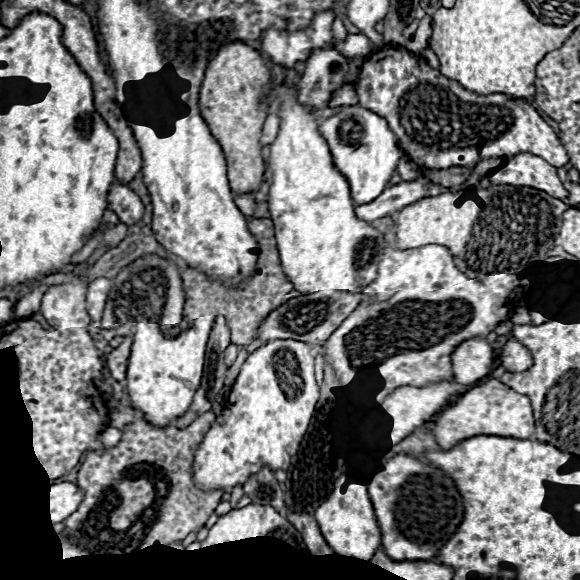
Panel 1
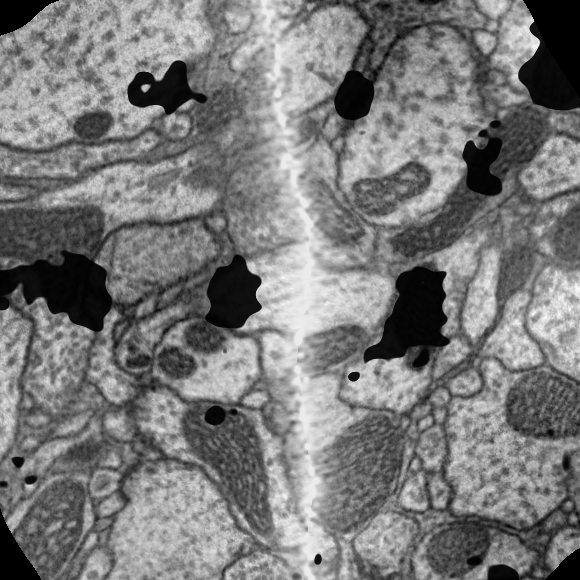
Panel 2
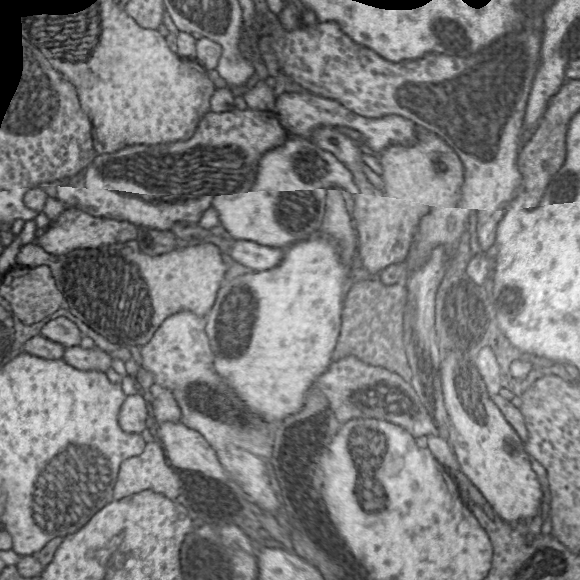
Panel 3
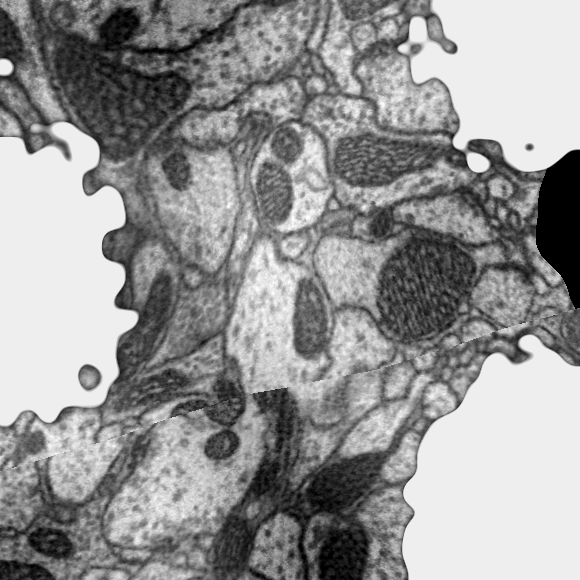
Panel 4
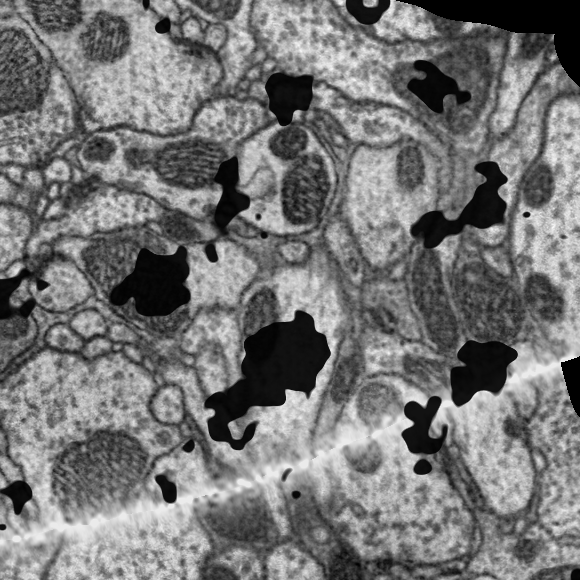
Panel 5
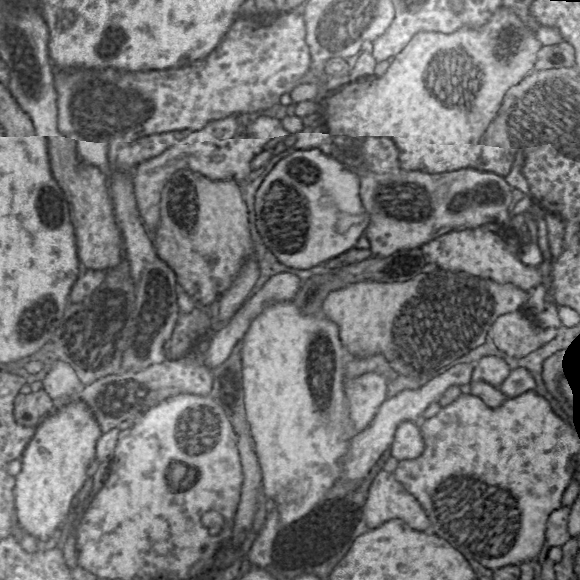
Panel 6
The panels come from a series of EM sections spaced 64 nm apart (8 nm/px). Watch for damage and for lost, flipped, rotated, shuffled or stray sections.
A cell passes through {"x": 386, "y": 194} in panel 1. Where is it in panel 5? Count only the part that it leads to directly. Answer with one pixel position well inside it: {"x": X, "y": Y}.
{"x": 293, "y": 252}

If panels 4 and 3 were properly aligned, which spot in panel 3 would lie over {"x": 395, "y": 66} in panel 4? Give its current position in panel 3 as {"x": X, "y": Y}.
{"x": 181, "y": 83}

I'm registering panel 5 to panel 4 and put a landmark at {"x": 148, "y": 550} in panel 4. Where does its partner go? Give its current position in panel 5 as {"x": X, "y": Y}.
{"x": 430, "y": 564}

